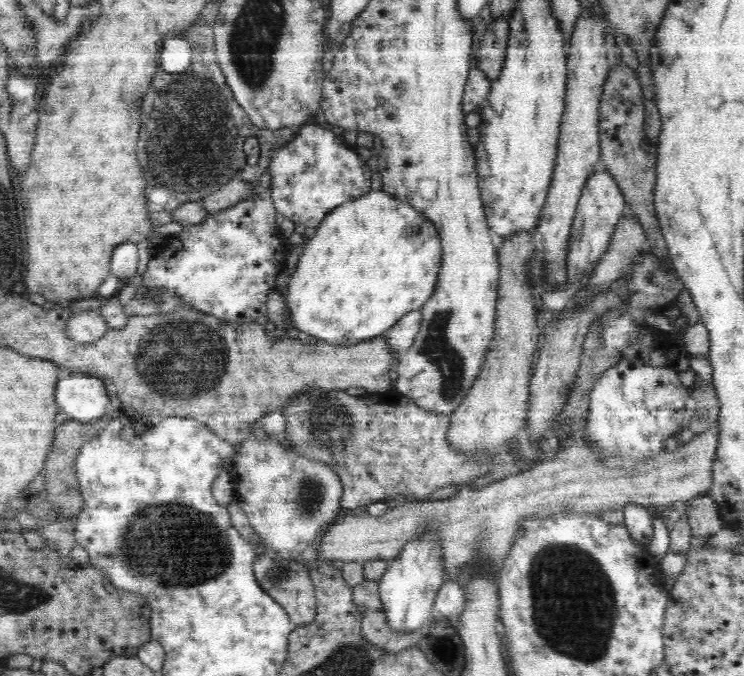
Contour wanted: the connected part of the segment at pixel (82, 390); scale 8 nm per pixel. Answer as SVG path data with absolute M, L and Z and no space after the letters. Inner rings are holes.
M65 372L56 384L55 401L60 411L78 422L102 418L110 409L105 382L95 375Z

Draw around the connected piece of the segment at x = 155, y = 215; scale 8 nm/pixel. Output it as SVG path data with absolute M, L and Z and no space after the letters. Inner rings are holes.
M202 24L202 28L192 28L188 32L192 34L192 38L184 36L194 50L194 60L190 68L180 74L166 74L166 82L162 80L162 72L158 72L142 104L138 158L144 178L148 180L147 209L153 228L172 222L174 211L180 205L201 201L234 178L256 178L254 182L260 182L262 174L269 170L268 164L263 164L263 156L272 159L273 147L277 146L274 138L276 132L254 126L246 112L236 104L212 52L212 28L206 26L208 24ZM252 137L258 138L262 151L255 166L248 165L242 148L244 142Z

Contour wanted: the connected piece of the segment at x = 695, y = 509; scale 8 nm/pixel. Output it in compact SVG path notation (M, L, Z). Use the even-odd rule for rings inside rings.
M698 494L686 502L686 515L693 538L710 538L724 524L718 505L708 494Z

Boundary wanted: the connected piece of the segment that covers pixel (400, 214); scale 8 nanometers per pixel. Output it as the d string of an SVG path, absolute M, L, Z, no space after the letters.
M382 189L380 191L371 190L368 194L364 194L356 200L346 202L343 205L337 206L326 215L323 222L315 230L312 238L308 244L304 245L303 253L299 258L298 265L294 271L291 271L290 278L285 292L285 308L287 308L290 316L290 328L296 328L298 332L306 332L310 334L317 341L324 341L328 344L338 346L352 346L362 341L369 341L370 339L381 336L392 328L405 314L411 310L421 310L426 304L426 301L435 292L436 281L438 281L439 268L442 264L442 250L438 230L426 215L411 206L410 203L404 200L396 199L392 194L386 194Z

